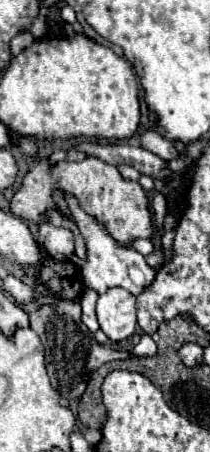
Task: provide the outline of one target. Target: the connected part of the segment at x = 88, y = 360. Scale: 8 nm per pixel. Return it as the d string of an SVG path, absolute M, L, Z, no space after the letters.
M61 298L61 300L57 300L57 306L51 306L51 304L37 306L33 312L29 312L29 318L31 318L31 330L35 330L35 334L39 334L39 340L43 342L45 366L47 366L51 386L53 386L53 390L57 390L61 396L65 396L69 400L81 398L91 374L103 362L129 356L127 352L109 350L95 340L95 336L89 332L89 328L81 320L79 298L75 298L75 300Z

